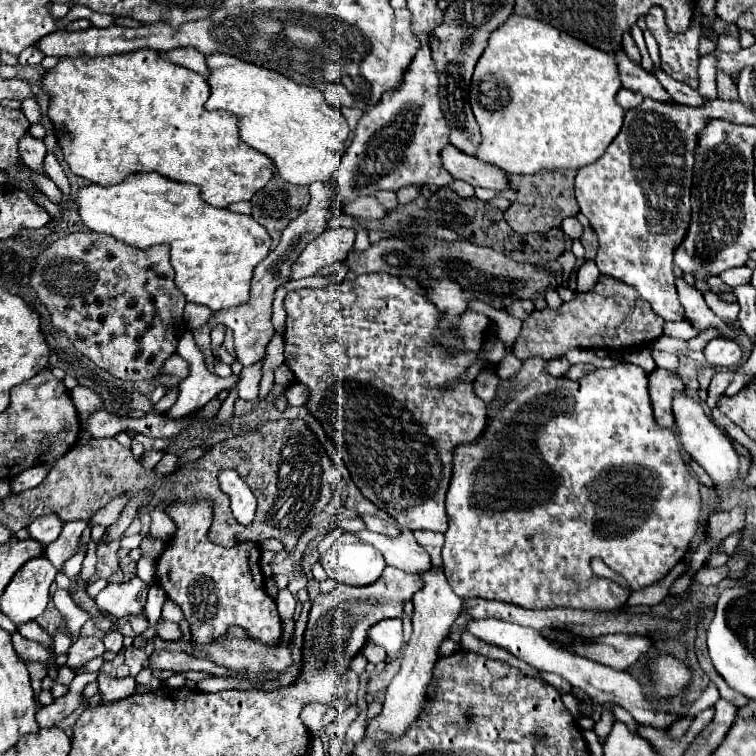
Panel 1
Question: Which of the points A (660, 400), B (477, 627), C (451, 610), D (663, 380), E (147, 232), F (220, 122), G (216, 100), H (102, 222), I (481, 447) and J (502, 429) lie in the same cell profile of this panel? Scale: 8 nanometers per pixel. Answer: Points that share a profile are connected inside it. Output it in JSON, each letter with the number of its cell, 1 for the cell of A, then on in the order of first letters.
{"A":1,"B":2,"C":3,"D":1,"E":4,"F":5,"G":6,"H":4,"I":7,"J":7}

